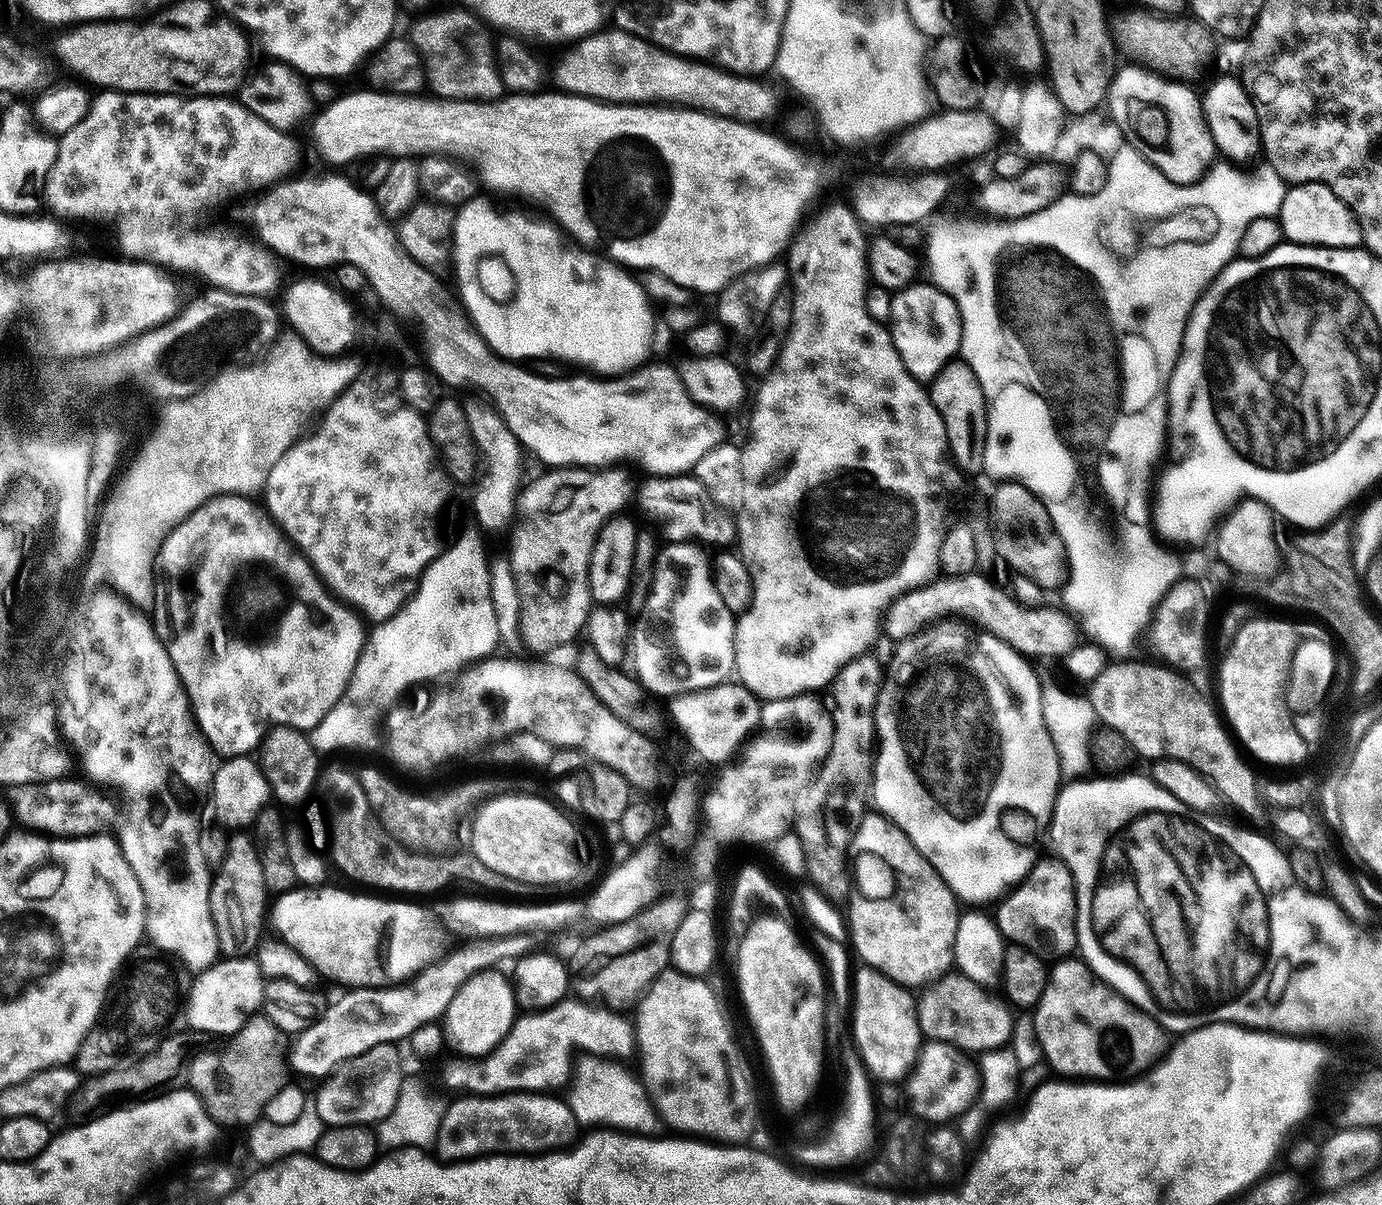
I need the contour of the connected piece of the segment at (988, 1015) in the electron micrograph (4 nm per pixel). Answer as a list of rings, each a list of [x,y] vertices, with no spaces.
[[[945,974],[932,981],[920,994],[916,1000],[916,1017],[921,1033],[929,1041],[941,1040],[944,1044],[963,1048],[969,1054],[983,1054],[1009,1043],[1013,1009],[1003,999],[995,1000],[991,991],[981,988],[970,978]]]

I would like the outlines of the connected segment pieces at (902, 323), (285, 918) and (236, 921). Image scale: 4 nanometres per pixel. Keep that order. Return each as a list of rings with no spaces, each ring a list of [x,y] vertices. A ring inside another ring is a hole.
[[[913,282],[892,297],[890,331],[892,341],[910,374],[921,382],[931,382],[960,351],[960,311],[952,299],[931,282]]]
[[[297,886],[291,892],[281,892],[275,897],[276,905],[270,908],[270,924],[276,927],[275,935],[289,944],[291,948],[306,962],[316,969],[321,977],[325,976],[328,980],[337,980],[340,984],[348,984],[349,989],[354,988],[383,988],[386,982],[395,986],[403,984],[412,979],[423,970],[427,964],[432,964],[441,955],[440,949],[440,928],[441,925],[432,921],[432,916],[424,908],[419,908],[416,904],[407,904],[409,902],[404,898],[386,898],[390,900],[379,900],[379,895],[368,894],[372,896],[359,896],[356,892],[347,892],[344,888],[328,888],[329,886]]]
[[[246,834],[229,835],[226,858],[215,869],[212,889],[208,895],[217,946],[220,948],[220,956],[224,958],[251,957],[262,939],[260,926],[266,922],[266,889],[262,878],[260,851],[251,835],[242,835]]]

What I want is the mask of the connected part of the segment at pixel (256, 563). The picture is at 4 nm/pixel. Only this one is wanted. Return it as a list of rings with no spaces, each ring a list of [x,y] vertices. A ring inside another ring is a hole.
[[[215,496],[213,500],[206,501],[198,510],[194,510],[164,539],[158,557],[158,568],[168,579],[168,616],[172,619],[172,641],[167,641],[166,647],[174,670],[178,674],[184,693],[188,696],[188,703],[192,705],[192,715],[200,733],[208,739],[213,753],[220,758],[248,756],[259,749],[264,735],[273,726],[291,726],[301,730],[311,730],[326,718],[326,714],[342,698],[350,678],[354,674],[354,666],[364,648],[366,639],[365,621],[349,605],[341,602],[333,593],[329,592],[320,575],[312,568],[312,563],[307,560],[300,549],[285,536],[284,532],[276,525],[275,520],[255,499],[247,496]],[[264,568],[269,576],[263,580],[260,575]],[[264,588],[268,592],[285,592],[292,601],[275,616],[274,613],[283,606],[284,600],[280,596],[268,596],[264,600]],[[264,627],[272,628],[264,636]]]

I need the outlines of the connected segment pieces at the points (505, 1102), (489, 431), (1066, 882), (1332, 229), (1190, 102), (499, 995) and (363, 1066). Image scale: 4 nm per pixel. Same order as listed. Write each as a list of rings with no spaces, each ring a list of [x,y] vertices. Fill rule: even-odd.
[[[542,1092],[461,1095],[445,1107],[436,1135],[435,1155],[444,1162],[463,1162],[493,1154],[543,1154],[567,1149],[577,1139],[578,1125],[567,1099],[556,1096]]]
[[[487,399],[463,401],[466,422],[470,426],[472,441],[476,443],[477,451],[482,457],[482,472],[484,477],[476,488],[476,497],[472,500],[472,508],[476,511],[475,523],[481,529],[504,528],[507,529],[513,523],[516,510],[518,493],[522,488],[520,480],[520,456],[522,449],[516,441],[516,435],[506,426],[502,414],[495,404]]]
[[[1059,858],[1051,859],[1037,859],[1027,876],[995,905],[994,919],[1005,941],[1021,944],[1045,958],[1064,958],[1076,948],[1076,887],[1068,867]]]
[[[1293,184],[1287,189],[1284,201],[1278,213],[1278,221],[1283,232],[1283,239],[1293,244],[1311,244],[1318,248],[1358,248],[1364,243],[1360,221],[1356,215],[1324,184]]]
[[[1146,69],[1142,74],[1142,96],[1154,100],[1160,105],[1161,112],[1168,112],[1172,116],[1172,132],[1166,132],[1162,138],[1163,144],[1159,151],[1173,158],[1178,163],[1174,168],[1163,169],[1171,181],[1182,184],[1197,182],[1203,174],[1208,172],[1218,154],[1213,135],[1210,134],[1208,120],[1205,118],[1203,99],[1198,92],[1194,92],[1191,85],[1183,81],[1175,81],[1163,77],[1159,73],[1149,72]]]
[[[500,970],[480,972],[464,983],[444,1010],[442,1029],[447,1047],[464,1058],[483,1058],[502,1042],[517,1015],[518,1005],[511,979],[505,973],[503,976]]]
[[[379,1044],[366,1054],[358,1054],[354,1058],[345,1060],[331,1076],[323,1081],[324,1084],[314,1092],[314,1107],[319,1123],[324,1126],[350,1126],[351,1124],[379,1125],[381,1120],[394,1110],[394,1102],[398,1102],[398,1090],[406,1079],[406,1072],[400,1065],[400,1052],[396,1044]]]

